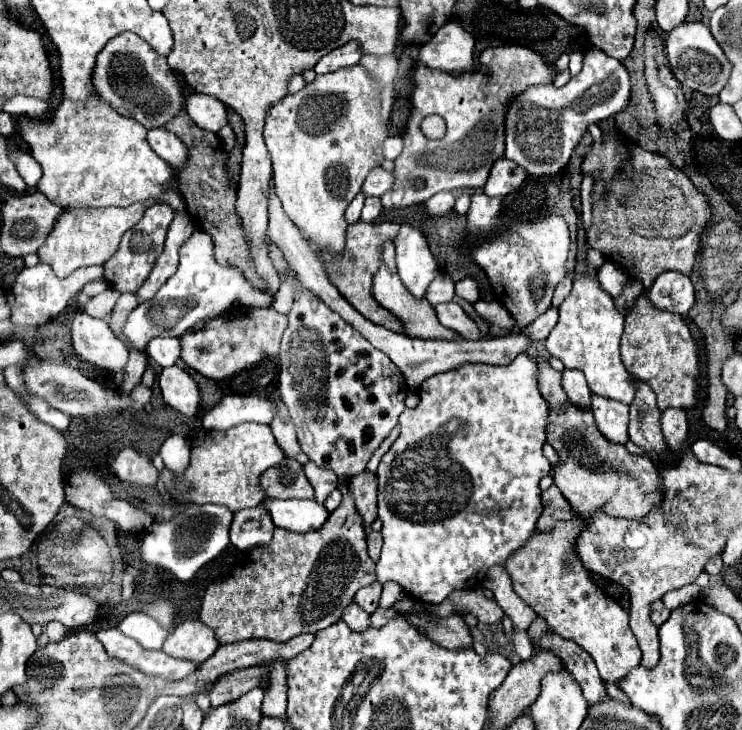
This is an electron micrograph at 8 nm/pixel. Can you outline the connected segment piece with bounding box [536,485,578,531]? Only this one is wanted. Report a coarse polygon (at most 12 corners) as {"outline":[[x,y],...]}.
{"outline":[[560,489],[542,493],[544,513],[536,529],[550,531],[558,519],[578,517]]}

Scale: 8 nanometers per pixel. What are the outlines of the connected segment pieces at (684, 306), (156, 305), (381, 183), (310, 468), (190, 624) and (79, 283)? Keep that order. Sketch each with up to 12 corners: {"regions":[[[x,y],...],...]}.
{"regions":[[[666,271],[646,297],[656,309],[686,315],[694,305],[688,275]],[[196,229],[174,277],[130,311],[122,335],[182,337],[236,301],[270,307],[238,267],[214,259]],[[376,167],[364,181],[366,195],[384,195],[394,185],[394,173]],[[312,461],[304,465],[316,501],[338,487],[338,477],[332,471],[322,471]],[[184,621],[164,641],[170,657],[202,665],[220,643]],[[46,263],[20,271],[8,305],[18,327],[56,319],[104,267],[66,279]]]}

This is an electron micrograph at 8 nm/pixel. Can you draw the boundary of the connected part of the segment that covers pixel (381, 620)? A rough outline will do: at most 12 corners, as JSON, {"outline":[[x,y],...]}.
{"outline":[[378,607],[370,615],[370,627],[382,627],[398,613]]}

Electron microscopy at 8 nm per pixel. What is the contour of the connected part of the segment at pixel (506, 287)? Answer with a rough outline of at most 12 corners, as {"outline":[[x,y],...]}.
{"outline":[[472,195],[476,263],[522,329],[566,275],[558,215],[510,229],[502,199]]}

